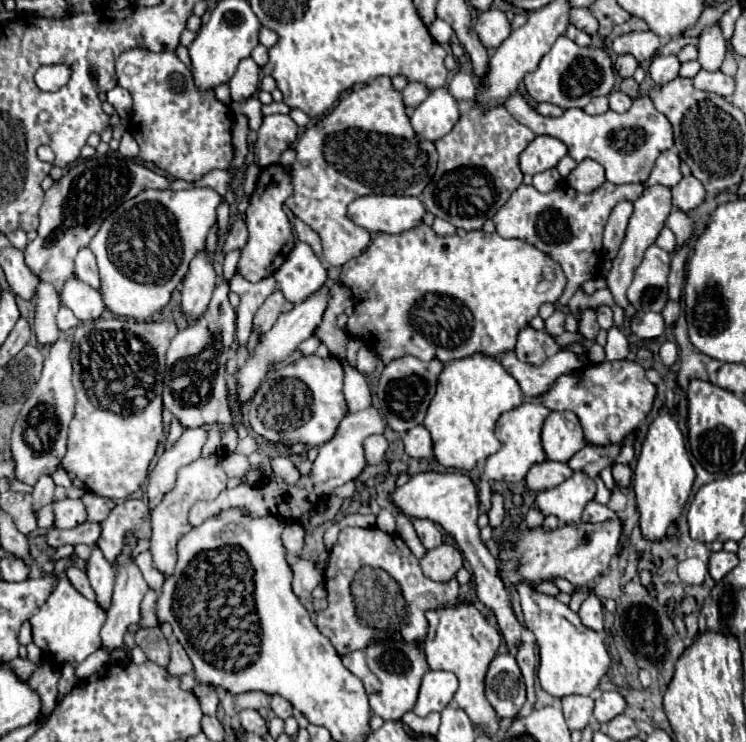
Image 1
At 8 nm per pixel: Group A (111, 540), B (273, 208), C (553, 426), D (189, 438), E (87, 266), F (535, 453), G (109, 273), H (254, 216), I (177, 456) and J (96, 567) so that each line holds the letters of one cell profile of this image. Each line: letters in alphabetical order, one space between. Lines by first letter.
A
B H
C
D I
E
F
G
J

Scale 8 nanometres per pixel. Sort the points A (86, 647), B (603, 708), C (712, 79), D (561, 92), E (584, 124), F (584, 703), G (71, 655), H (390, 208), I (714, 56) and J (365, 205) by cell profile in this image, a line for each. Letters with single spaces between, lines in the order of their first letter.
A G
B
C
D
E
F
H J
I

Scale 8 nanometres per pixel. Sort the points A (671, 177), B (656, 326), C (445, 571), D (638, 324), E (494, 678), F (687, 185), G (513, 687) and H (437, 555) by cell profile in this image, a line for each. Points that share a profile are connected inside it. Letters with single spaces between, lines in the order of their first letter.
A
B D
C H
E G
F

